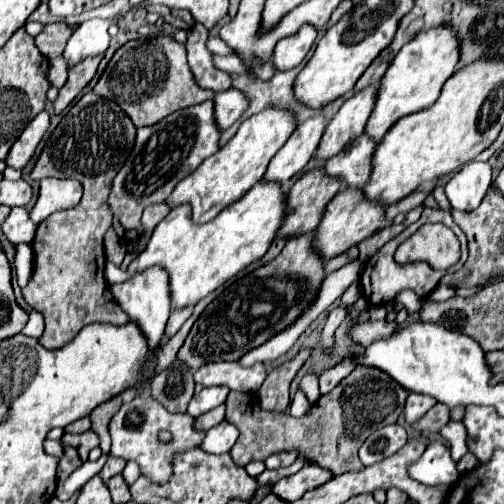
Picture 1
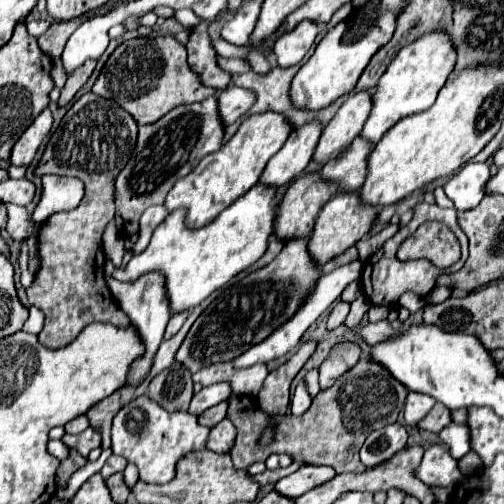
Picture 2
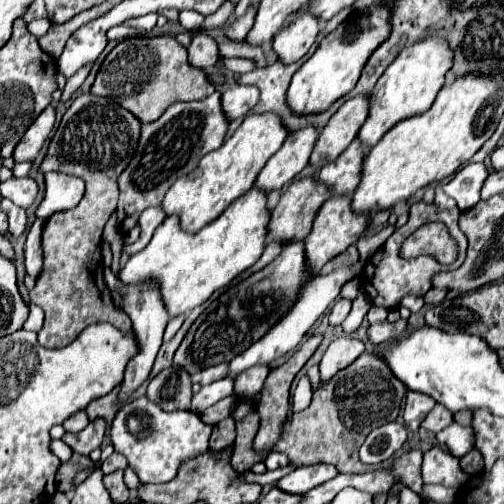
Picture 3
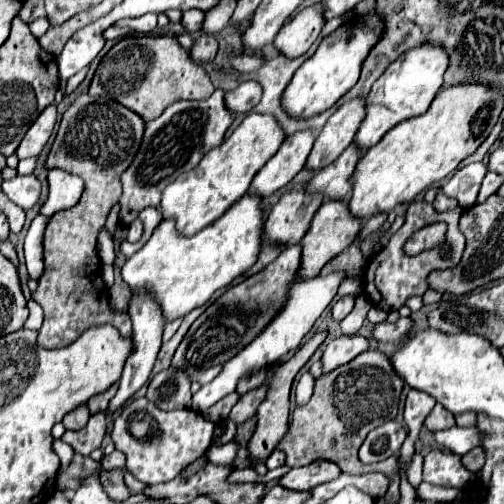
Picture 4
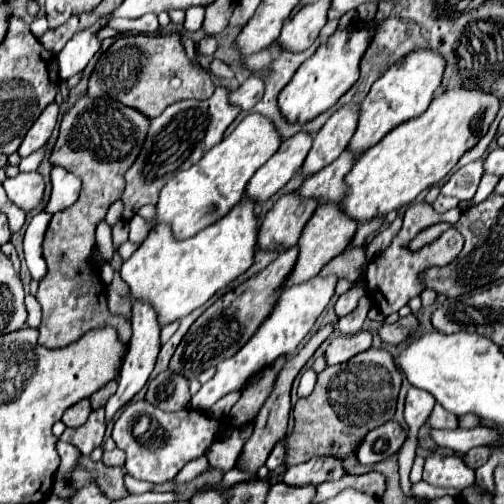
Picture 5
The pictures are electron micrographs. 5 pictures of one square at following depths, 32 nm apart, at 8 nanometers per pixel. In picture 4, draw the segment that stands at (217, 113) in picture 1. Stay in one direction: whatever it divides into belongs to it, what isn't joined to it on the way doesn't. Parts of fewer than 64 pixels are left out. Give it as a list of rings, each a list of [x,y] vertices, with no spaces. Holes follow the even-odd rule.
[[[242,82],[234,90],[228,90],[224,96],[224,104],[234,114],[248,114],[262,96],[262,88],[256,82]]]

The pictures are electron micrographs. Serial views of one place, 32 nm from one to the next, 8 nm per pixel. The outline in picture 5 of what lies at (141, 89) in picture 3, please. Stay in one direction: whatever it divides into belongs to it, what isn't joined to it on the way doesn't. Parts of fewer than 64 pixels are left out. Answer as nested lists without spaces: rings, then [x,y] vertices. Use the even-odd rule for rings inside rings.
[[[124,34],[120,36],[98,60],[90,82],[88,96],[112,96],[114,100],[142,112],[146,118],[156,118],[164,112],[166,106],[196,98],[206,100],[214,92],[210,74],[202,66],[194,66],[184,46],[180,44],[180,34],[150,36],[150,34]]]

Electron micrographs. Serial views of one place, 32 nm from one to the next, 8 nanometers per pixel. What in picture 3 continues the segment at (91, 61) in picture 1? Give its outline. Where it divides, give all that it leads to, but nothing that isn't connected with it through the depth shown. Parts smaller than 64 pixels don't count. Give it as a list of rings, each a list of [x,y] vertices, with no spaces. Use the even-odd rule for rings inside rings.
[[[88,62],[86,66],[82,66],[74,76],[70,76],[68,78],[68,82],[66,82],[66,86],[64,86],[64,90],[62,90],[62,102],[66,102],[66,100],[70,100],[70,96],[82,86],[82,82],[86,80],[86,76],[90,74],[90,70],[92,70],[92,62]]]

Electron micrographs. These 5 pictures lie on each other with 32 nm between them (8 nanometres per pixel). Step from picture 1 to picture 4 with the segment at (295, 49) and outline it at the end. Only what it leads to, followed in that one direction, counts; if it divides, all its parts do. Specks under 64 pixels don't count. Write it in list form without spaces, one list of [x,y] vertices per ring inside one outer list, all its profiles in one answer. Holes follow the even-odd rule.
[[[314,6],[302,8],[290,22],[282,26],[278,36],[274,38],[274,48],[286,58],[298,58],[308,52],[308,48],[318,38],[324,24],[324,16],[316,12]]]

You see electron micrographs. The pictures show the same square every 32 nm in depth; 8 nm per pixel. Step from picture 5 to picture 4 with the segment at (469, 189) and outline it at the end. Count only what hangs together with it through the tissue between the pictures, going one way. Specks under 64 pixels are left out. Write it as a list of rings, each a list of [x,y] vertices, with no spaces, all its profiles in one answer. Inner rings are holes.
[[[482,162],[468,164],[460,168],[446,184],[444,184],[444,194],[450,198],[456,198],[460,208],[470,208],[476,204],[476,196],[480,190],[480,184],[486,176],[486,166]]]

